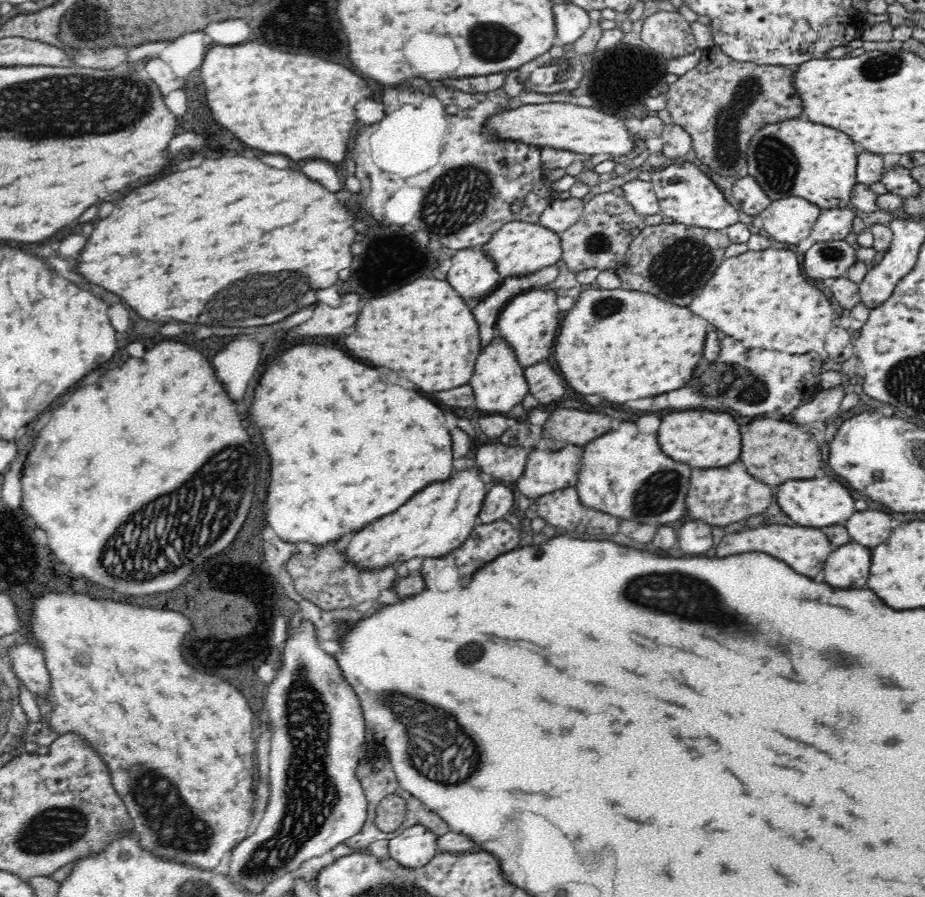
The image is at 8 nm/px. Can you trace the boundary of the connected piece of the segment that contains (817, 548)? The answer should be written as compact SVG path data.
M777 522L726 532L720 538L720 543L718 548L716 548L716 556L722 558L722 556L728 556L728 554L742 554L742 552L766 552L766 554L786 562L786 565L794 569L798 574L814 578L824 568L826 559L836 548L838 546L832 544L829 537L820 528L802 526L800 524L790 526L778 524Z

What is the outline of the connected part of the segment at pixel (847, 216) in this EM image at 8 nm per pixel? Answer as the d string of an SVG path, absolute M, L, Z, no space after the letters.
M821 209L813 224L810 236L816 242L826 242L826 240L845 240L852 230L852 220L856 210L843 209Z

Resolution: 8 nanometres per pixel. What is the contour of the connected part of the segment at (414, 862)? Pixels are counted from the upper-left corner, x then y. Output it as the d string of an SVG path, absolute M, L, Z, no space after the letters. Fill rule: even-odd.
M414 825L388 841L388 858L400 863L407 869L415 869L428 864L439 851L436 848L437 836L422 825Z

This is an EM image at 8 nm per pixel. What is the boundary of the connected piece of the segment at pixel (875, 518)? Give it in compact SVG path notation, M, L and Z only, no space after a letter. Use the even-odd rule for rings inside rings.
M867 508L860 512L854 512L844 525L851 540L872 548L890 536L894 522L892 522L892 516Z

